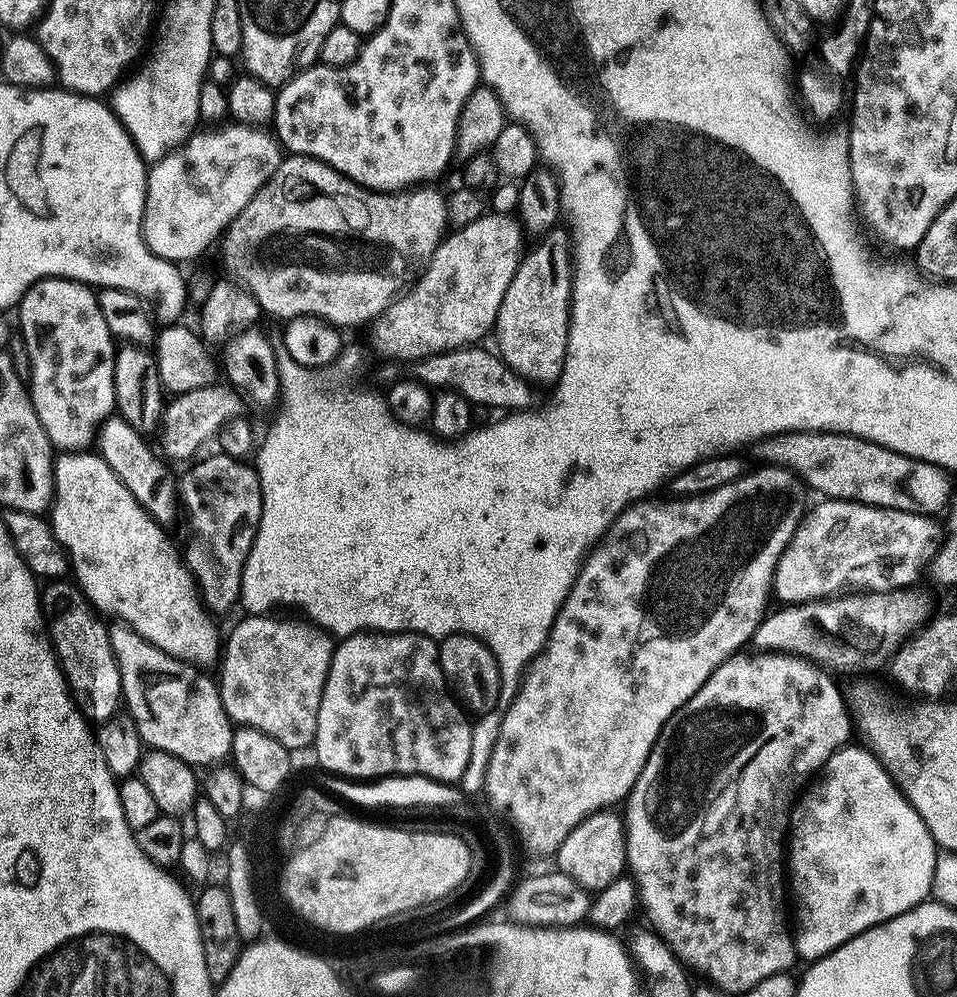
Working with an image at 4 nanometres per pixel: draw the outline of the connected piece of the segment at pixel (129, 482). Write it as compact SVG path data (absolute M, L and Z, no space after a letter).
M113 414L108 419L101 421L99 427L94 433L95 451L114 470L117 478L134 494L138 503L147 510L150 515L156 519L156 523L164 526L167 520L175 512L178 512L178 488L168 477L168 472L164 469L165 463L150 452L149 446L144 442L145 437L136 431L130 422L123 420L119 414Z

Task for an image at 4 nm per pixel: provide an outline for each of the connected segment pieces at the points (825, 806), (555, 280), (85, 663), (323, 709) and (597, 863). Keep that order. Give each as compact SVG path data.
M845 746L839 748L824 763L823 768L819 769L818 775L807 785L803 795L795 801L788 825L788 834L786 837L786 872L790 877L791 891L792 888L796 891L796 920L800 923L797 928L796 925L794 928L794 943L796 945L797 957L801 961L804 960L804 962L821 960L826 954L830 954L835 948L842 946L850 938L862 934L866 929L878 926L887 920L892 920L898 914L902 914L914 906L925 903L932 891L932 879L934 878L936 857L938 855L936 840L922 822L920 815L912 808L911 802L900 791L900 787L892 781L892 775L880 765L880 760L876 755L869 751L867 747L864 747L865 749L852 747Z
M567 227L552 228L537 240L540 241L536 249L521 259L506 298L502 298L494 329L499 357L517 375L536 386L551 385L559 380L564 369L568 323L572 320L574 271L574 240Z
M52 582L42 592L42 607L46 617L46 631L52 642L56 658L68 690L76 707L89 721L107 722L117 715L122 704L120 691L120 666L116 663L110 638L109 625L99 620L97 609L89 604L75 583Z
M355 632L353 636L345 636L335 645L332 654L332 665L328 671L326 678L326 686L322 690L322 702L318 706L318 726L316 727L316 738L314 741L314 749L316 748L316 760L325 768L328 774L335 774L337 777L345 778L379 778L385 776L406 776L406 775L420 775L428 776L432 780L458 782L462 778L462 774L466 770L466 762L470 762L470 738L472 737L473 721L466 715L465 709L461 707L455 695L446 687L445 676L443 674L442 666L439 664L439 650L438 644L433 637L420 636L416 632Z
M612 810L593 812L567 835L554 854L557 869L592 892L621 877L628 863L628 837L623 817Z

